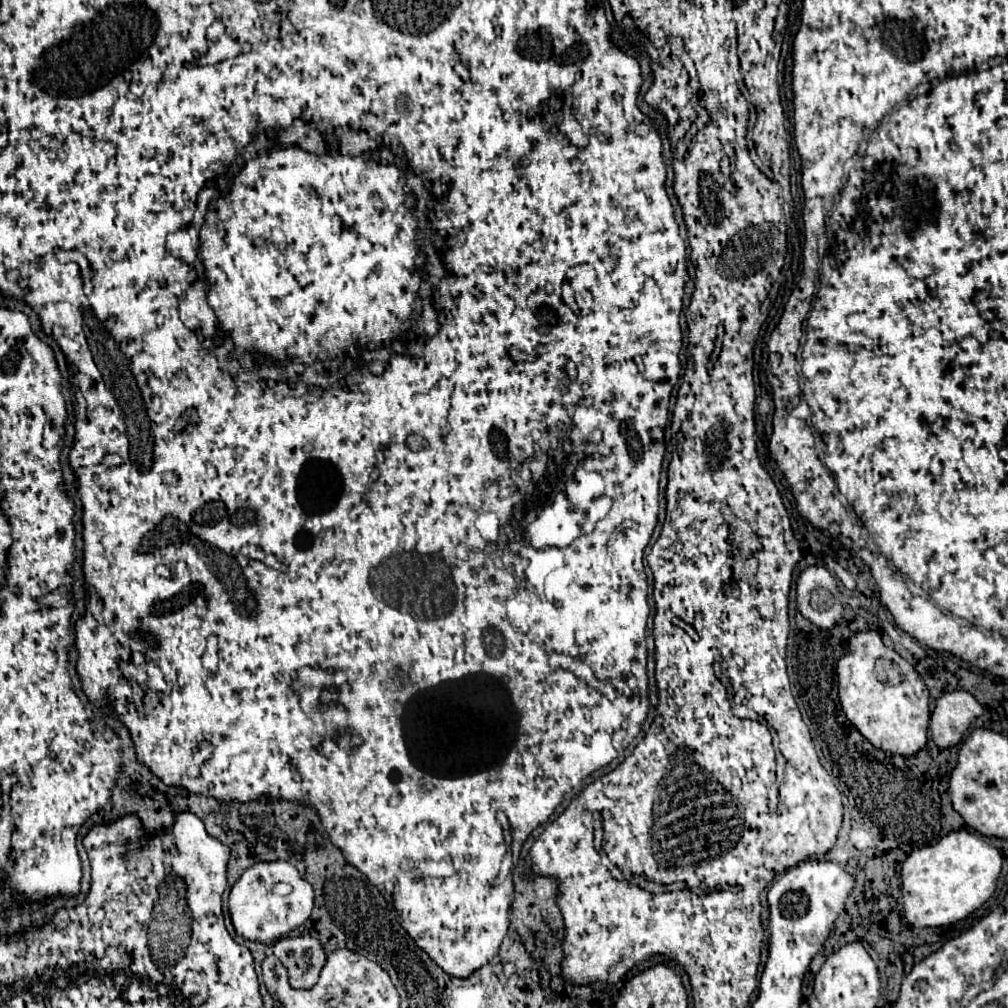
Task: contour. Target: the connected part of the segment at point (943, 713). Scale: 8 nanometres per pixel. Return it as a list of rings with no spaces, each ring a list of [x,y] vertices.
[[[967,691],[943,693],[931,713],[931,737],[939,749],[955,747],[969,725],[983,713],[979,701]]]

